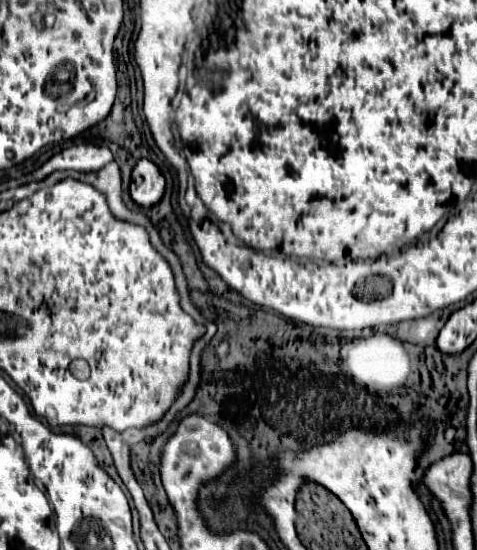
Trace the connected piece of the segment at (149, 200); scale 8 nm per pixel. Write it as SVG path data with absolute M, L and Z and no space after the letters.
M141 159L133 169L129 191L131 191L131 199L137 205L153 207L155 203L161 201L165 193L165 177L161 175L159 167L153 161Z

